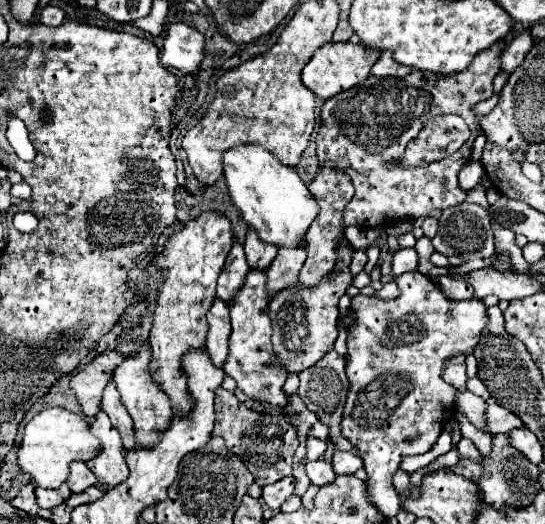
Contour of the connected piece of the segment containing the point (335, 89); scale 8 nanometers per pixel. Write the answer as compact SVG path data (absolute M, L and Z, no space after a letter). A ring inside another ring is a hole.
M348 41L348 43L326 43L312 55L308 65L304 67L302 83L314 95L318 95L320 99L326 101L326 99L338 95L340 91L346 91L346 89L352 89L352 87L360 85L370 75L372 63L374 61L366 55L366 51L364 51L364 47L360 43L354 43L354 41Z

